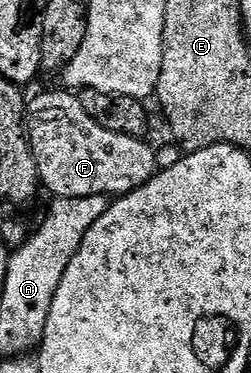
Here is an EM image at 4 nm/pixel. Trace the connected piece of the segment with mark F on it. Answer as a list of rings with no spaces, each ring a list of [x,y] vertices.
[[[69,90],[46,91],[33,100],[26,108],[26,130],[30,141],[30,151],[38,166],[38,177],[43,188],[51,191],[51,196],[60,198],[92,197],[105,195],[121,197],[129,191],[140,189],[159,170],[160,163],[154,160],[154,151],[142,137],[121,135],[104,129],[84,109],[82,99]]]

